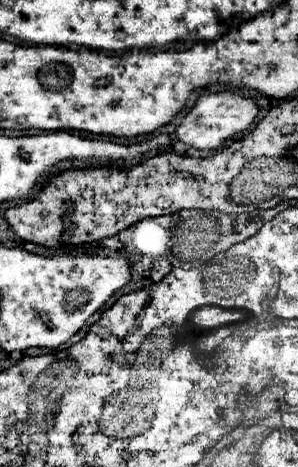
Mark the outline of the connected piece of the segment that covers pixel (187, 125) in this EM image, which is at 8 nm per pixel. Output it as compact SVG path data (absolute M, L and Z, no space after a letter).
M234 91L206 93L196 99L196 105L186 113L182 123L178 125L176 139L184 141L196 149L216 149L228 137L246 131L256 115L258 115L258 103L254 99L246 99Z

